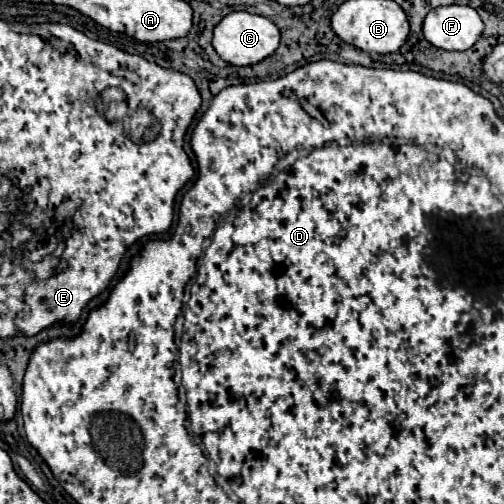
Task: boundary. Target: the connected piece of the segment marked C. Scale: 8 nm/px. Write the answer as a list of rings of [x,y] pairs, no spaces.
[[[242,10],[242,12],[230,12],[216,24],[212,46],[218,52],[218,56],[222,60],[226,60],[228,64],[250,66],[250,64],[256,64],[256,62],[264,60],[266,56],[270,56],[278,48],[278,42],[280,42],[280,30],[276,28],[276,24],[270,18]]]

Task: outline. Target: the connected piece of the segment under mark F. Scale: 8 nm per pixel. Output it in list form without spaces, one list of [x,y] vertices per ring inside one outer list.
[[[440,6],[430,10],[422,22],[424,38],[442,50],[468,50],[482,36],[484,24],[470,6]]]

